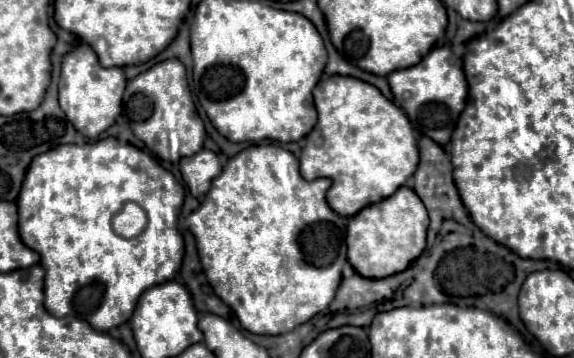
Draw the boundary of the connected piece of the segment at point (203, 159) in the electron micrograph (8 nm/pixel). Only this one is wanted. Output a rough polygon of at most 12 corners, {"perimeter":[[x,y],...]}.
{"perimeter":[[214,151],[180,159],[188,191],[202,199],[222,171]]}

